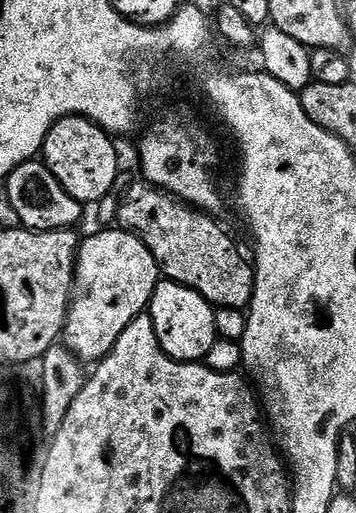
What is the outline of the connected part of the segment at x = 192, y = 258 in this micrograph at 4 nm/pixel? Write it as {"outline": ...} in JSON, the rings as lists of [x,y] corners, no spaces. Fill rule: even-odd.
{"outline":[[[137,180],[124,194],[116,210],[119,229],[137,234],[150,248],[160,266],[161,275],[198,292],[213,308],[238,308],[247,311],[256,287],[256,272],[251,261],[244,259],[236,242],[215,222],[211,213],[198,210],[173,194]]]}

